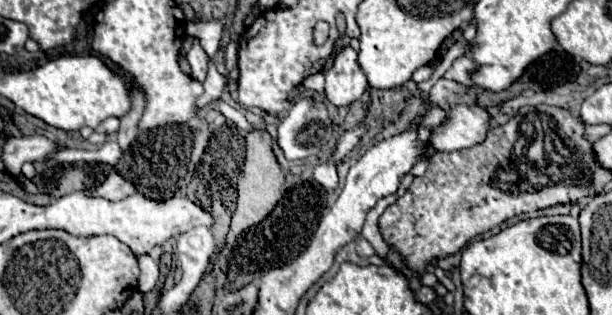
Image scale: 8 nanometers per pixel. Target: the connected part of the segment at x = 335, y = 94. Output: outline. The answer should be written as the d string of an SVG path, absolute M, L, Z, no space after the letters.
M344 46L326 76L326 96L334 106L350 106L360 100L368 88L368 80L356 62L356 50Z

